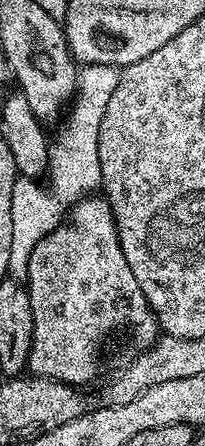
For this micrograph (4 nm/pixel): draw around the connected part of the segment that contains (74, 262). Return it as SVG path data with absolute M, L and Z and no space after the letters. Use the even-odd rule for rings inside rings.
M91 195L82 198L80 201L73 202L72 208L69 210L65 220L50 234L44 235L36 243L36 247L31 253L31 258L28 259L27 275L24 278L24 284L32 303L32 347L30 348L28 369L35 377L47 377L53 381L62 381L65 385L87 387L86 385L100 380L101 377L107 376L106 378L109 378L111 375L125 369L145 349L151 349L160 336L158 321L154 318L154 312L150 310L149 303L144 299L144 291L140 291L140 283L136 283L136 275L132 275L132 267L128 267L128 259L124 259L124 251L120 247L120 239L118 238L118 228L114 226L112 207L105 196Z

